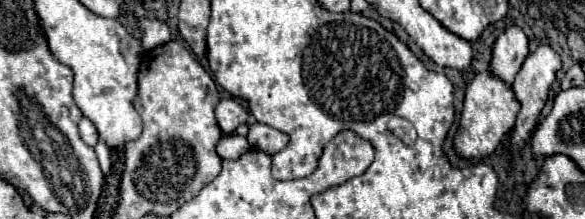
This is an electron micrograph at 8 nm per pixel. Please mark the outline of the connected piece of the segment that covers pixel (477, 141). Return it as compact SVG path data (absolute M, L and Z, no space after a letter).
M489 71L477 73L465 93L459 127L453 137L453 151L463 159L465 157L479 159L479 157L491 155L497 149L497 145L501 143L501 139L505 137L505 133L511 131L517 111L519 111L519 103L513 97L513 89L509 85L505 85L501 79L493 77Z

